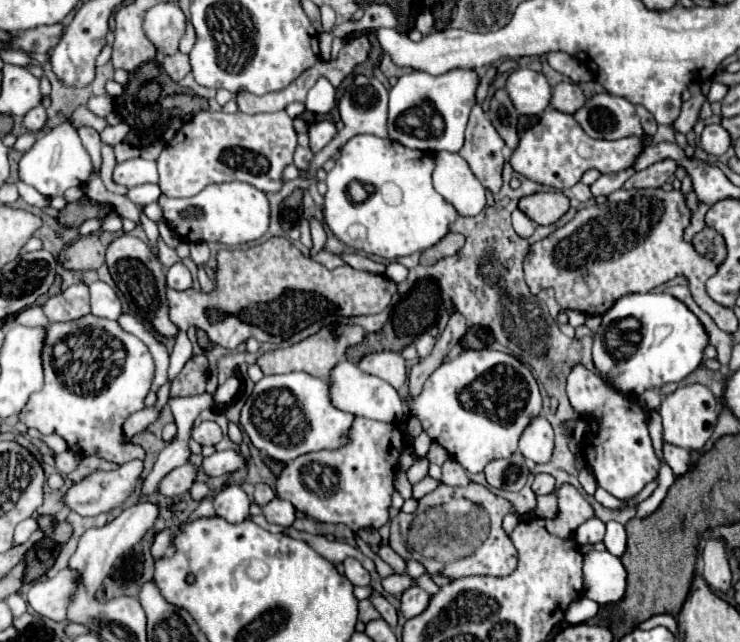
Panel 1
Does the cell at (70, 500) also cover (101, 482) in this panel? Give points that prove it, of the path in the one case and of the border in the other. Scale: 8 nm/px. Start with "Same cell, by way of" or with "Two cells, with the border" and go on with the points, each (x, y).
Same cell, by way of (88, 493)

